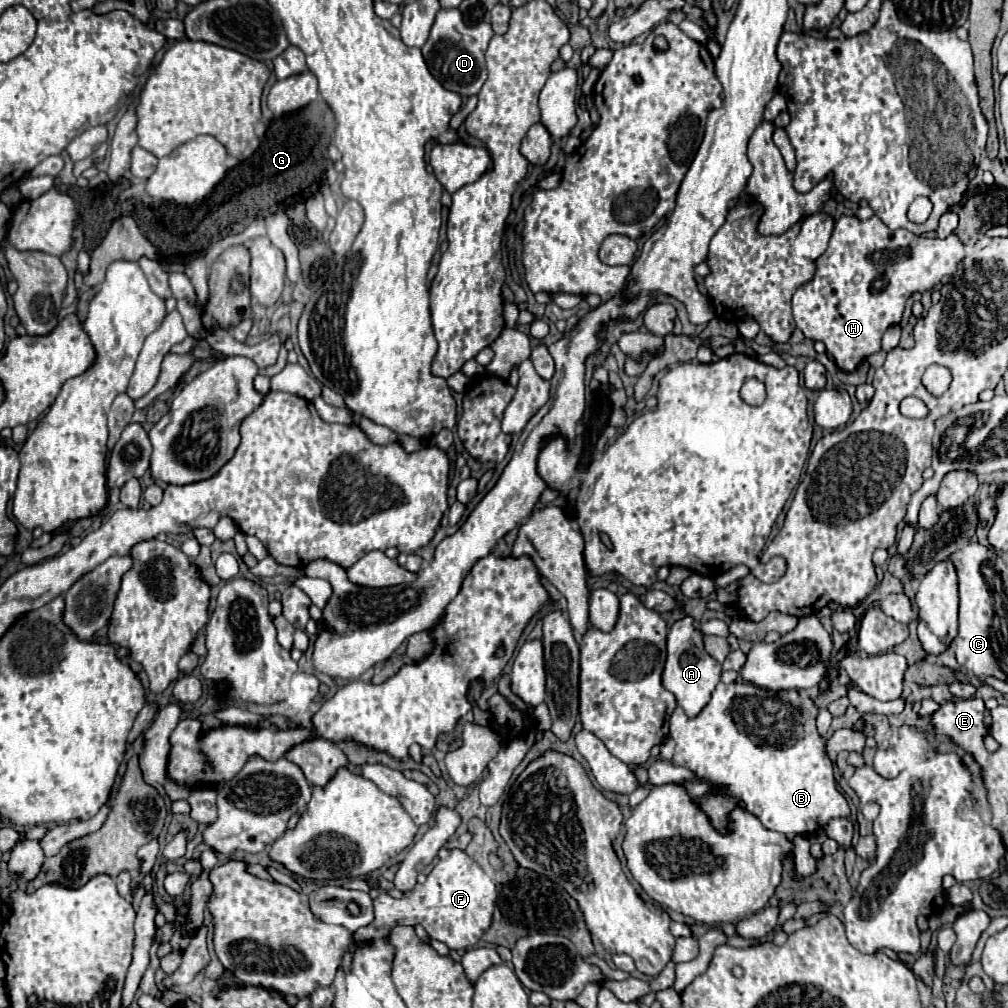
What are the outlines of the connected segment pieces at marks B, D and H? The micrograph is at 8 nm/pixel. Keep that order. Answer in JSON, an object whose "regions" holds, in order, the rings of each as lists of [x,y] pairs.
{"regions":[[[[719,683],[697,717],[687,717],[681,707],[677,707],[669,719],[671,739],[675,741],[675,757],[673,765],[683,765],[697,773],[697,779],[711,781],[713,785],[723,785],[731,793],[731,799],[723,797],[703,797],[695,799],[701,809],[709,815],[715,829],[725,831],[727,813],[737,805],[737,801],[745,801],[745,809],[761,819],[761,823],[771,829],[785,833],[793,839],[797,833],[809,835],[817,827],[827,825],[833,817],[849,817],[849,805],[845,797],[837,791],[833,765],[825,755],[825,741],[819,737],[815,729],[817,707],[801,691],[769,691],[761,689],[753,683]]],[[[441,9],[431,27],[431,35],[423,45],[423,57],[431,75],[449,91],[459,93],[461,97],[477,95],[481,85],[487,79],[485,69],[485,49],[489,39],[493,37],[493,29],[485,21],[469,21],[459,9]]],[[[841,215],[841,217],[835,221],[833,235],[831,235],[831,241],[829,241],[829,249],[815,261],[817,271],[815,271],[813,279],[807,281],[805,285],[801,285],[801,287],[795,291],[795,295],[793,295],[793,317],[795,317],[795,323],[797,323],[797,327],[803,331],[803,335],[805,335],[807,339],[811,339],[811,341],[823,341],[823,343],[825,343],[827,353],[833,355],[833,359],[835,359],[835,363],[837,363],[839,369],[843,369],[843,371],[853,371],[865,357],[869,357],[869,355],[873,355],[873,353],[877,353],[877,351],[881,349],[881,337],[883,337],[883,333],[887,331],[887,327],[891,327],[891,325],[895,325],[895,323],[901,321],[901,315],[903,315],[903,309],[905,309],[907,299],[909,299],[913,293],[917,293],[917,291],[919,291],[919,293],[925,293],[925,291],[933,289],[937,283],[941,283],[943,277],[957,275],[959,263],[964,264],[965,270],[965,263],[969,265],[969,263],[973,261],[973,259],[971,259],[971,257],[973,257],[971,256],[973,255],[973,249],[975,249],[975,247],[972,247],[972,249],[965,248],[955,233],[951,233],[951,235],[945,237],[945,239],[939,239],[939,237],[923,237],[923,235],[913,235],[913,233],[909,233],[907,229],[891,231],[879,217],[871,217],[871,219],[867,219],[867,221],[861,221],[861,219],[857,219],[857,217]]]]}

